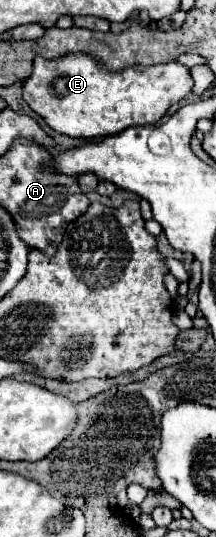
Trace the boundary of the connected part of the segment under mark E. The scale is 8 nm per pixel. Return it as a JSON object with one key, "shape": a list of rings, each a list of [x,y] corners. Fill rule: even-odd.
{"shape":[[[66,55],[64,59],[34,59],[34,71],[24,81],[24,101],[38,113],[54,131],[68,137],[108,137],[132,125],[158,123],[170,105],[178,103],[192,91],[188,67],[178,61],[152,65],[146,69],[130,67],[114,73],[102,67],[90,55]]]}

